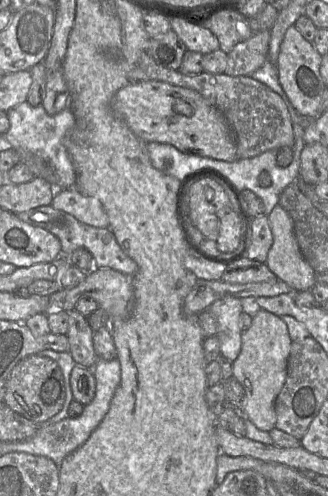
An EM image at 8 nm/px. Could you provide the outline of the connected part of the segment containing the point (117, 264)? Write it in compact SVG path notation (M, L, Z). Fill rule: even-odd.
M51 205L20 212L17 217L30 225L41 227L55 235L62 248L62 255L69 256L78 248L87 249L93 256L94 268L110 268L128 276L133 276L138 269L136 262L130 258L119 246L112 231L107 228L97 228L80 222L71 214L57 210Z

